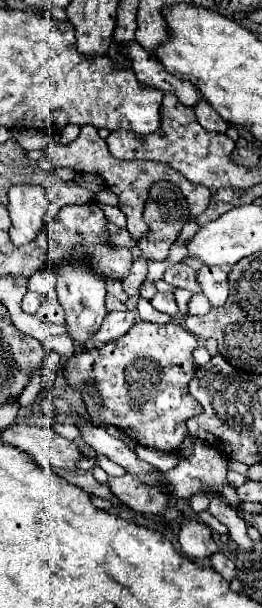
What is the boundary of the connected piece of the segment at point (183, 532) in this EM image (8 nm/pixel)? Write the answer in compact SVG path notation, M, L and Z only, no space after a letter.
M180 518L178 526L178 542L186 556L190 558L208 558L212 556L218 546L212 538L212 530L196 518Z

